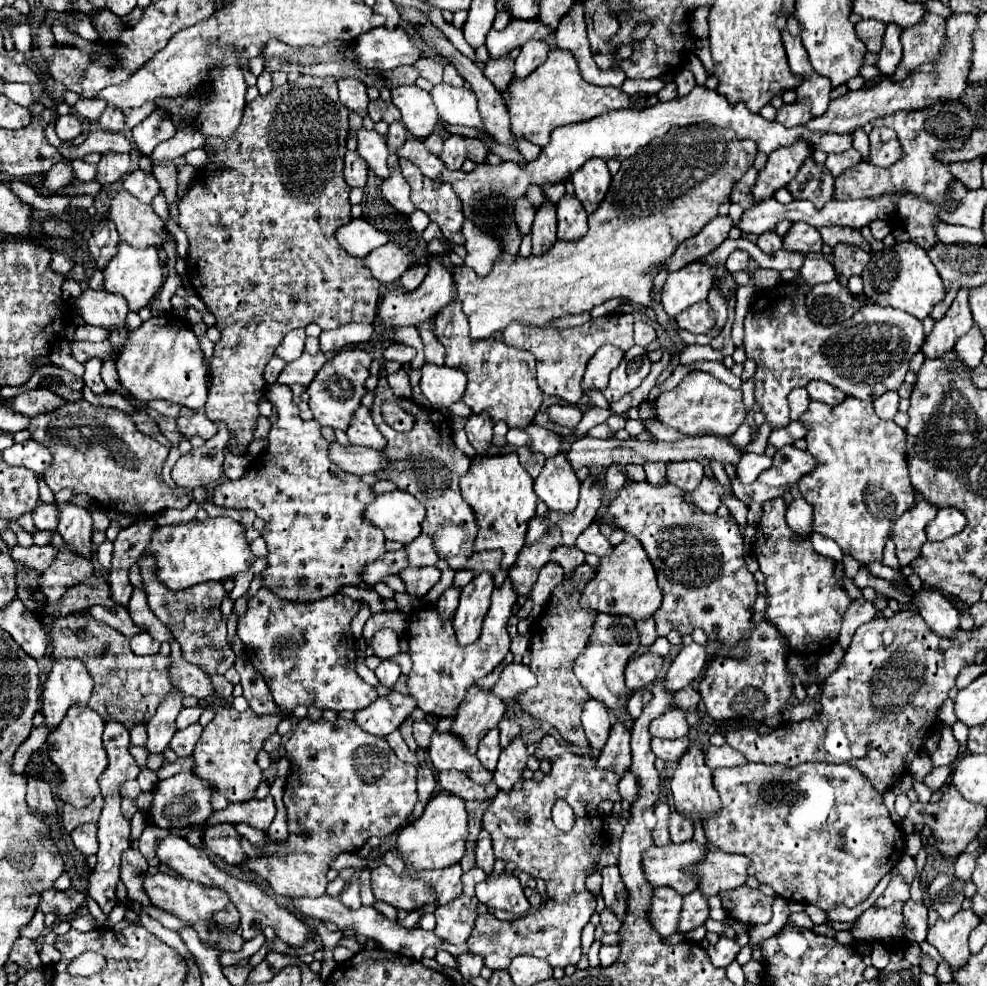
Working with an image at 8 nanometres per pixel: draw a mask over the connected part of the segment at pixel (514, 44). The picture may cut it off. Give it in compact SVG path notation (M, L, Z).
M512 18L504 30L490 30L486 38L486 48L490 58L500 58L510 54L510 50L520 48L526 40L548 40L554 36L554 30L544 26L540 20L516 20Z

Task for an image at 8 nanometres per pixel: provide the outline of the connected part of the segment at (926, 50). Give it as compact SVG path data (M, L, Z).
M928 14L924 24L918 24L916 28L906 28L900 36L903 47L902 62L900 68L896 70L896 80L902 80L904 74L908 74L912 68L934 60L938 56L938 50L942 48L942 40L944 40L944 24L946 20L936 16L936 14Z

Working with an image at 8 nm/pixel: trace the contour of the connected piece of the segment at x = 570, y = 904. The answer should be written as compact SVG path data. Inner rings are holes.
M544 736L540 746L534 752L536 760L550 760L552 764L552 772L548 776L544 776L542 782L533 779L521 778L521 782L516 782L512 792L498 792L498 796L492 800L492 804L488 806L488 810L482 816L482 826L484 830L490 832L492 836L492 844L494 844L494 852L496 858L504 860L504 862L514 862L518 866L518 870L524 870L540 880L544 880L546 884L546 904L540 906L536 910L536 914L532 916L520 916L514 921L498 920L493 914L488 912L481 914L476 919L474 930L468 938L468 950L476 952L480 956L484 956L484 966L488 966L490 970L504 970L508 968L508 964L512 962L512 958L520 956L520 954L528 954L528 956L536 956L542 960L548 960L554 968L566 968L568 964L578 964L580 960L580 934L584 924L590 920L594 908L596 908L596 900L594 896L586 890L584 880L590 874L590 868L594 866L592 862L598 860L608 834L604 828L602 818L598 816L598 804L602 800L612 800L612 802L620 802L620 794L616 792L618 788L618 776L614 776L614 772L610 770L598 770L596 768L596 760L588 758L588 756L578 756L566 750L566 744L558 742L552 736ZM562 798L566 800L576 816L574 828L570 832L562 832L554 826L552 822L552 806L554 802Z

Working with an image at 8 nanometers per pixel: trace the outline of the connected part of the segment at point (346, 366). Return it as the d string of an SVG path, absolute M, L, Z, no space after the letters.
M342 350L342 352L334 354L320 368L320 372L314 376L312 384L308 386L308 394L310 394L308 404L310 404L310 410L312 410L316 422L320 422L322 426L330 426L334 430L348 428L352 414L360 408L360 398L366 394L364 382L368 380L370 362L372 362L370 354L366 354L362 350Z

